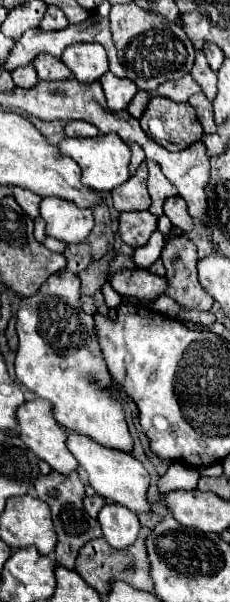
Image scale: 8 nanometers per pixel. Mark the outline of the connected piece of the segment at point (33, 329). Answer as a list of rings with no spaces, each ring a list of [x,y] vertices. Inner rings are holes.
[[[70,271],[50,275],[40,291],[28,299],[18,297],[18,381],[42,399],[54,403],[56,421],[74,433],[82,433],[96,443],[132,453],[134,441],[130,437],[124,409],[112,397],[112,377],[98,345],[94,317],[80,309],[80,279]],[[54,337],[54,349],[52,339]]]

